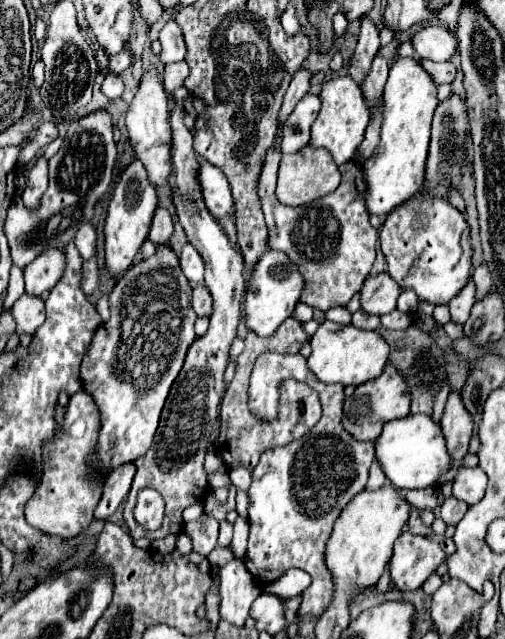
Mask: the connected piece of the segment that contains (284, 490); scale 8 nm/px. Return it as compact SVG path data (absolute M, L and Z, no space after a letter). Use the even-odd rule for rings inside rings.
M262 354L252 370L250 400L262 400L262 392L278 390L284 378L296 378L320 394L322 418L302 438L266 450L254 468L252 486L248 490L250 538L244 564L260 584L274 582L290 568L308 572L312 584L304 590L302 608L298 610L298 616L308 620L318 618L326 610L328 600L332 600L334 586L332 576L324 566L324 546L344 506L364 490L368 470L374 462L374 450L372 442L356 442L348 432L344 432L340 426L344 402L342 386L316 380L302 354Z

